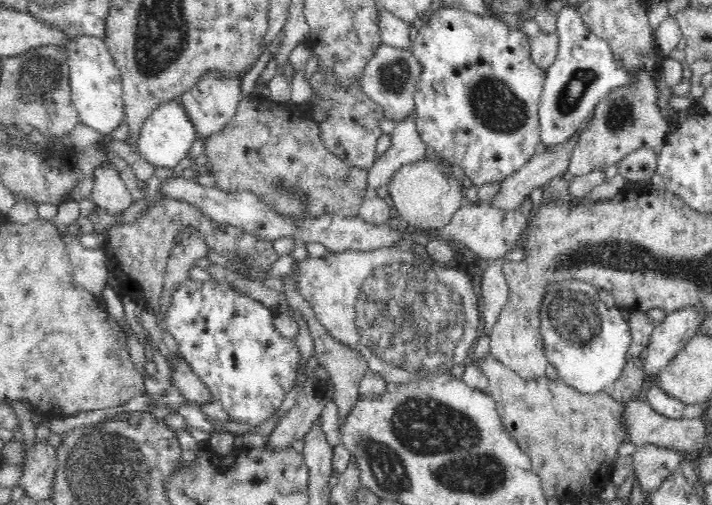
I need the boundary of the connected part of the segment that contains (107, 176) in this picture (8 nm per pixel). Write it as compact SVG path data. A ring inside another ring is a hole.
M112 164L104 165L94 171L94 176L91 200L110 215L120 218L130 208L133 199L118 171Z

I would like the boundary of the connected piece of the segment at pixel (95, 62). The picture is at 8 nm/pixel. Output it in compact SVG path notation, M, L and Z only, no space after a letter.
M75 36L67 49L71 101L76 109L78 120L92 126L103 136L109 136L124 120L124 103L120 71L110 58L103 39L92 36Z

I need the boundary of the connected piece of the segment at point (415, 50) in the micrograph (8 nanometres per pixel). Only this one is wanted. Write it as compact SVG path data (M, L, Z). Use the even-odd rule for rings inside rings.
M440 7L429 12L418 23L418 35L412 43L412 54L421 64L420 76L414 93L415 112L414 119L416 131L422 142L435 153L440 154L444 159L455 162L464 170L466 176L475 185L479 186L484 182L501 182L507 176L515 173L526 164L532 155L542 148L541 126L539 121L539 104L543 93L543 86L546 76L546 68L536 64L531 56L531 46L526 32L522 30L523 20L514 18L511 14L498 16L497 14L476 14L464 9Z

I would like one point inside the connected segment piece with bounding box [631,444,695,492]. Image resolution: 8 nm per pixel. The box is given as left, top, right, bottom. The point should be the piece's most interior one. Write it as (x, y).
(651, 463)

